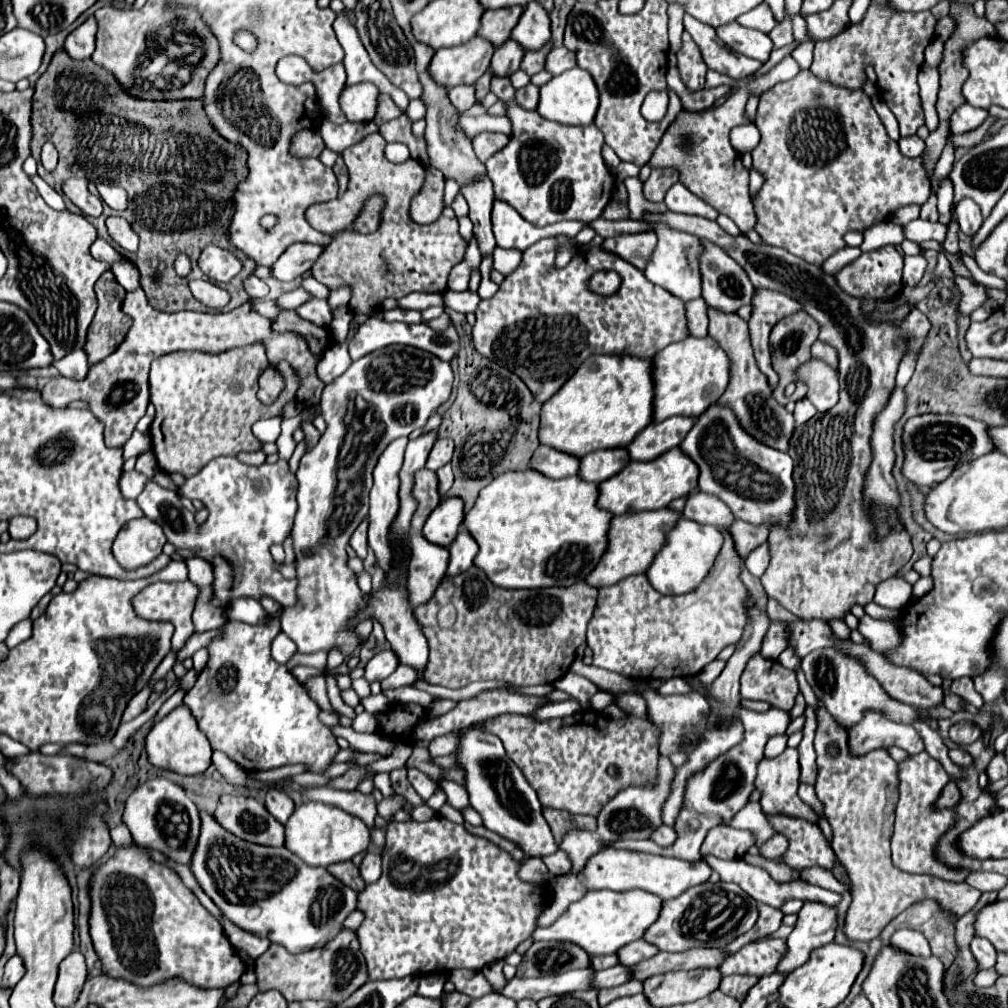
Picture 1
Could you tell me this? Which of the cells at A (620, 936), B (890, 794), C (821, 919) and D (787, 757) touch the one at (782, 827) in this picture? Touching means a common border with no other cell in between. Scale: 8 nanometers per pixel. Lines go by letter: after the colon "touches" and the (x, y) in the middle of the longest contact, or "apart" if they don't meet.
A: apart
B: touches (833, 853)
C: apart
D: touches (794, 818)

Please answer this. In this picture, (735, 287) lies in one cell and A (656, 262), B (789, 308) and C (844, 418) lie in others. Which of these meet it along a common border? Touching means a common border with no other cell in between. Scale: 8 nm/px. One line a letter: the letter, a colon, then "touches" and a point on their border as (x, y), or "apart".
A: touches (699, 266)
B: touches (752, 295)
C: touches (731, 258)

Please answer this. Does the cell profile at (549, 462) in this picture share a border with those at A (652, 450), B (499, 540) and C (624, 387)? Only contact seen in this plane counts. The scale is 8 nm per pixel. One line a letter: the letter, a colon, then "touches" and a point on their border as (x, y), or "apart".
A: apart
B: touches (549, 476)
C: touches (560, 451)

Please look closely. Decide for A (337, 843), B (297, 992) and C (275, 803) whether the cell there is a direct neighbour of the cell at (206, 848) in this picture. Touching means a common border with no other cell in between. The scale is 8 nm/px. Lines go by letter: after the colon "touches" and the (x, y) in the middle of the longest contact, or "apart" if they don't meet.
A: touches (302, 859)
B: touches (309, 948)
C: apart

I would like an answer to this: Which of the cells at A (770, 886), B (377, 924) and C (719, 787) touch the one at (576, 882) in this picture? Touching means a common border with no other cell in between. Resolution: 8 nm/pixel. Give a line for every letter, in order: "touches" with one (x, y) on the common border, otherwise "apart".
A: touches (708, 864)
B: touches (547, 905)
C: touches (655, 854)

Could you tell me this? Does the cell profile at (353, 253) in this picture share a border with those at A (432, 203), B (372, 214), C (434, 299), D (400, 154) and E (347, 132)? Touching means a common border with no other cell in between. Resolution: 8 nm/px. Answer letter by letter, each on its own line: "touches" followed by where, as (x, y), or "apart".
A: touches (412, 201)
B: touches (361, 209)
C: touches (420, 291)
D: touches (391, 160)
E: touches (358, 141)

